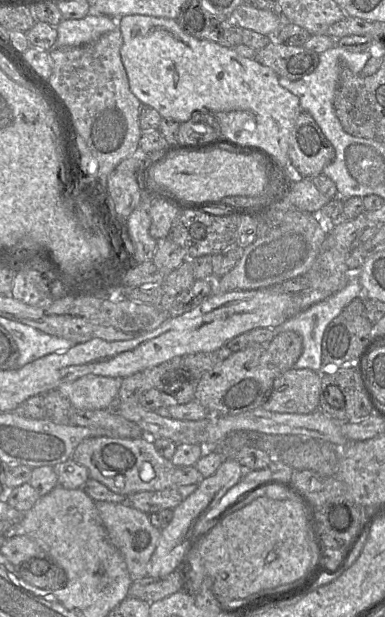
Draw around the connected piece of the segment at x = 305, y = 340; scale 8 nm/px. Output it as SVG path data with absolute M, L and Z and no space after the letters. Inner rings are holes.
M360 268L349 269L349 277L346 285L330 295L325 300L311 305L309 308L294 315L284 323L274 327L274 336L284 331L292 331L302 337L302 352L293 366L296 369L308 368L319 372L322 367L321 359L321 343L325 329L329 323L336 318L343 308L352 300L358 297L363 297L362 287L359 282Z

